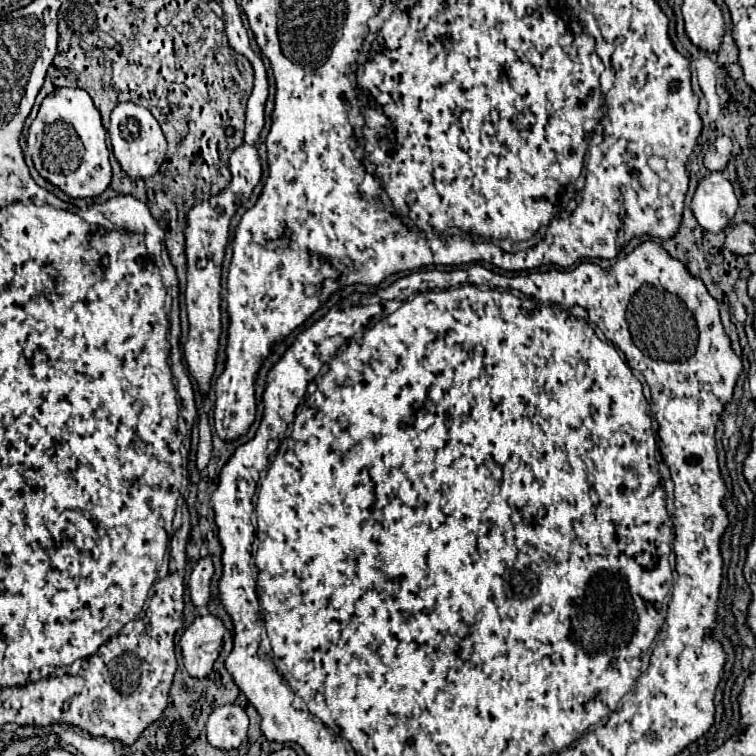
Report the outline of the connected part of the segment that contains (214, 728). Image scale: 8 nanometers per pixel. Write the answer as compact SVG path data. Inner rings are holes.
M223 705L209 715L207 739L217 749L237 749L247 737L247 727L247 713L239 705Z

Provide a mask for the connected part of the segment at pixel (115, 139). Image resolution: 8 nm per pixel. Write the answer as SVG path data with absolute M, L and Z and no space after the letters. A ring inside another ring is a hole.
M119 103L113 113L111 113L111 125L109 125L109 139L113 153L121 165L121 169L131 177L131 179L149 179L153 177L167 151L167 141L165 135L157 123L157 119L151 115L149 109L139 107L135 103Z

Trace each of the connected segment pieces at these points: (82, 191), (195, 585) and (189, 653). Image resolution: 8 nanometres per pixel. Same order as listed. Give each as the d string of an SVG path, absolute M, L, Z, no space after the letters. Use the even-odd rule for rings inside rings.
M63 87L47 95L27 133L27 151L39 175L73 199L99 197L111 183L107 131L87 91Z
M203 557L191 577L189 577L189 593L191 593L191 601L197 609L205 611L207 609L207 601L209 601L209 581L213 577L213 563L211 557Z
M213 615L197 617L181 635L179 647L183 665L191 677L207 677L223 647L225 627Z

